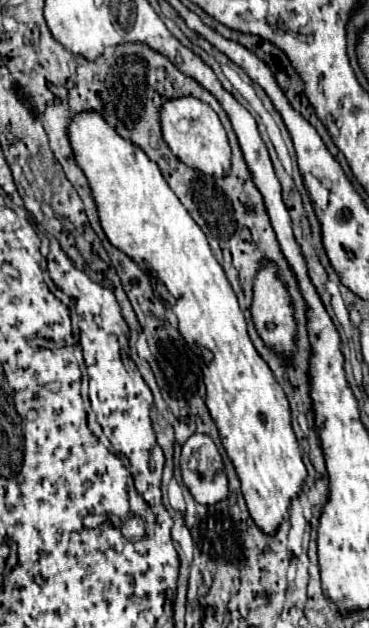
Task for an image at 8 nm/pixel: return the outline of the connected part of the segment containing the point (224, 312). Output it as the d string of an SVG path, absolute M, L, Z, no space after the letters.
M81 111L73 115L73 119L69 121L69 143L75 155L75 163L81 167L91 185L101 227L111 245L129 255L139 267L149 271L153 275L153 283L163 283L175 297L171 309L177 315L181 337L203 357L201 371L207 385L207 407L219 429L221 443L239 475L241 493L245 497L249 515L253 517L257 527L261 527L261 531L275 535L279 525L287 517L291 501L301 493L305 485L307 467L303 463L303 455L291 427L289 401L247 335L245 317L239 309L237 295L233 293L223 267L215 259L201 227L193 221L177 195L165 183L165 177L161 175L157 163L153 163L135 143L121 139L121 135L113 131L113 125L109 125L101 113Z

